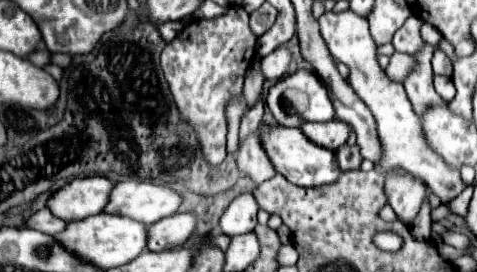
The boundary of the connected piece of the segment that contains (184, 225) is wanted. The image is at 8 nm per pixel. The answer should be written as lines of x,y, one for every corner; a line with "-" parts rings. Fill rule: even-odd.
176,213
166,217
154,225
150,225
150,251
166,251
178,245
184,245
190,235
196,231
196,215
192,213

